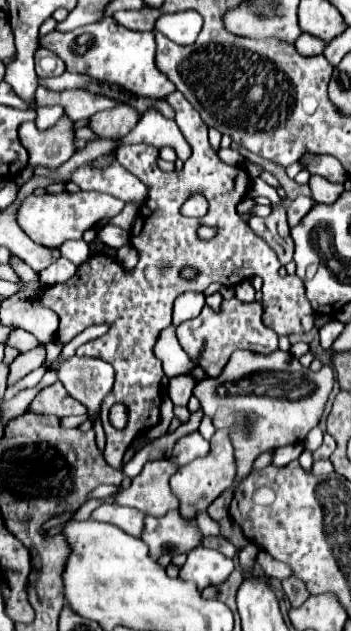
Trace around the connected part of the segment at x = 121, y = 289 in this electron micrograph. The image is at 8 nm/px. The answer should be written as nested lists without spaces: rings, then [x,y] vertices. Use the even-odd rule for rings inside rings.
[[[173,92],[171,96],[167,96],[167,104],[175,110],[175,114],[179,116],[187,116],[189,120],[189,144],[193,148],[191,158],[185,162],[183,170],[179,172],[163,172],[157,166],[157,150],[153,146],[143,146],[143,144],[129,144],[129,146],[119,146],[117,148],[117,162],[129,170],[133,176],[137,176],[149,190],[149,196],[145,200],[145,204],[139,208],[137,220],[131,228],[131,244],[137,248],[139,252],[139,264],[135,266],[133,274],[127,274],[121,264],[115,258],[107,258],[105,254],[95,254],[91,256],[83,266],[77,268],[77,274],[65,282],[65,284],[55,284],[51,288],[47,288],[41,294],[41,304],[55,310],[59,316],[59,330],[57,330],[57,338],[59,340],[71,340],[75,338],[79,332],[83,332],[87,326],[93,324],[101,324],[101,322],[109,322],[111,328],[103,336],[83,344],[81,348],[77,348],[77,356],[95,356],[99,360],[109,362],[115,368],[115,386],[111,388],[111,394],[107,398],[113,398],[113,402],[123,402],[129,408],[129,424],[125,430],[115,430],[109,422],[109,406],[103,404],[102,426],[107,436],[107,444],[105,444],[105,460],[107,464],[111,464],[113,468],[121,470],[123,466],[123,456],[127,452],[127,448],[133,444],[133,440],[137,438],[139,432],[153,428],[159,424],[159,404],[161,404],[161,380],[163,380],[163,368],[161,362],[157,360],[157,356],[153,354],[153,346],[157,342],[157,336],[163,328],[167,328],[171,324],[171,310],[173,310],[173,302],[179,294],[183,292],[205,292],[205,288],[213,282],[219,282],[223,286],[237,286],[239,282],[243,282],[245,278],[251,278],[253,274],[263,278],[262,286],[262,305],[263,305],[263,324],[271,330],[275,330],[277,334],[285,336],[285,334],[303,334],[309,332],[315,324],[315,314],[311,304],[307,302],[305,296],[305,286],[297,276],[287,276],[287,278],[279,278],[279,258],[275,254],[275,250],[271,250],[271,246],[267,246],[267,242],[263,242],[263,238],[259,238],[247,222],[243,222],[239,218],[239,214],[235,212],[235,206],[243,200],[243,196],[247,194],[249,186],[251,186],[251,178],[247,174],[247,170],[243,166],[231,166],[225,164],[217,150],[211,148],[209,140],[207,140],[207,124],[201,120],[199,112],[185,100],[185,96],[181,92]],[[193,192],[201,192],[207,200],[209,200],[209,212],[203,218],[185,218],[179,208],[181,204],[187,200],[189,194]],[[201,226],[209,226],[215,228],[215,236],[211,240],[203,240],[197,234],[197,228]],[[185,266],[195,266],[199,270],[199,276],[191,282],[179,278],[179,270]]]

